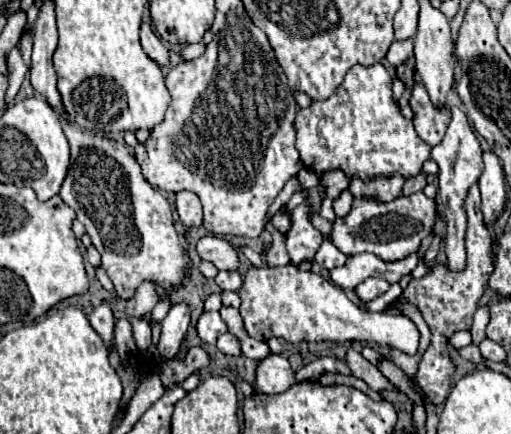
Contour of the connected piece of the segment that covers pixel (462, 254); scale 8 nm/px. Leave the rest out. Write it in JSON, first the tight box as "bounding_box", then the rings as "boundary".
{"bounding_box":[432,107,484,271],"boundary":[[[452,107],[452,121],[446,129],[444,139],[432,147],[432,159],[438,163],[438,193],[444,203],[444,219],[448,225],[446,233],[446,255],[448,265],[454,271],[460,271],[466,267],[466,249],[464,249],[464,233],[466,233],[466,215],[464,215],[464,195],[468,195],[470,187],[480,179],[484,163],[482,163],[482,149],[476,139],[476,133],[472,131],[466,113],[460,107]]]}

